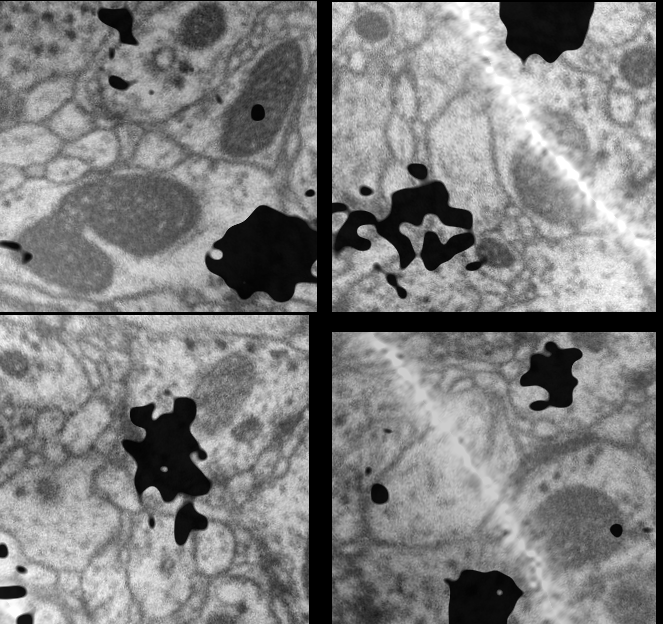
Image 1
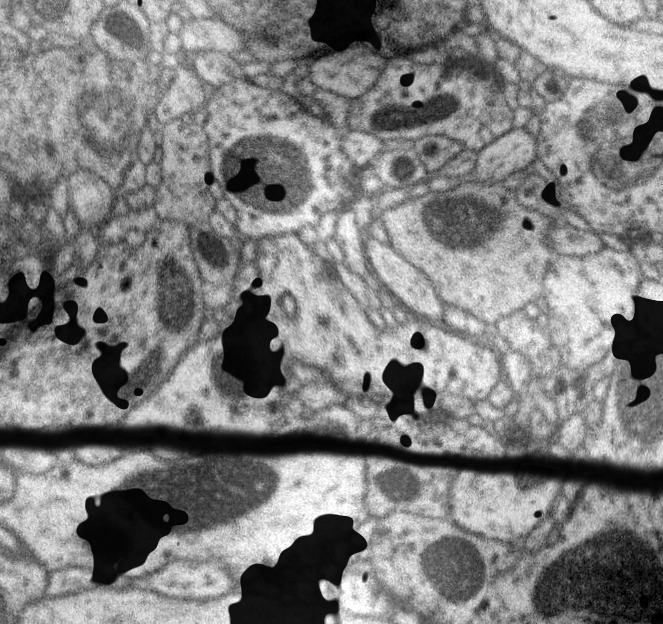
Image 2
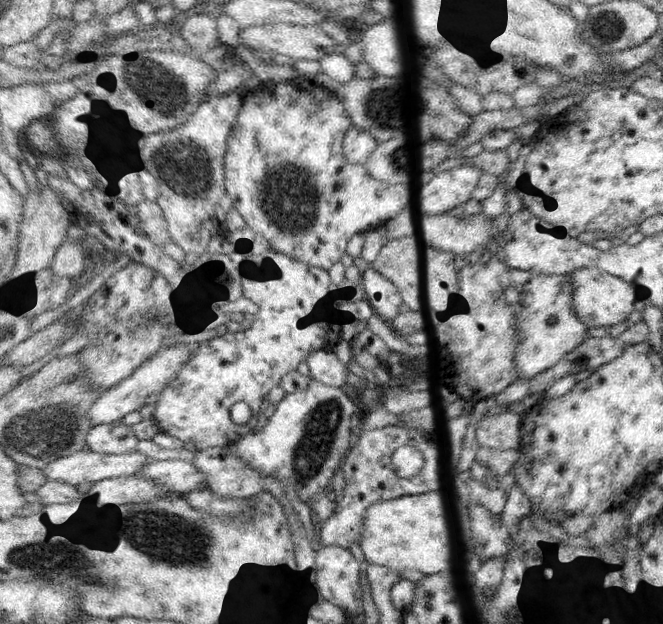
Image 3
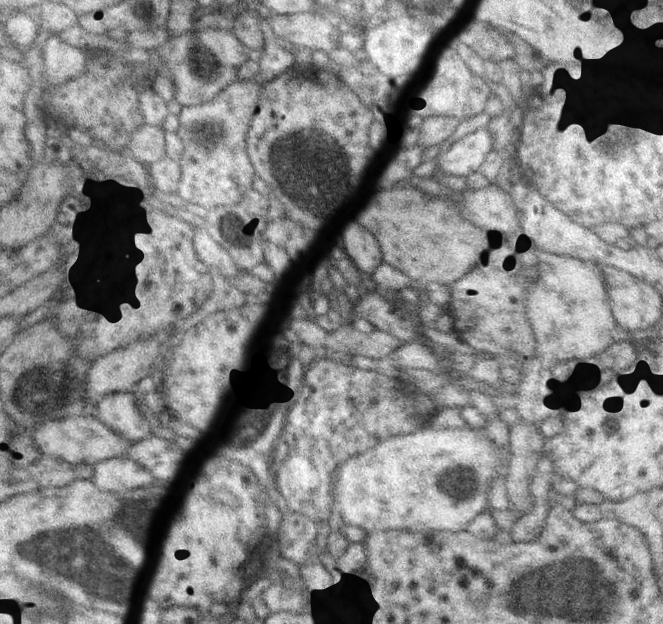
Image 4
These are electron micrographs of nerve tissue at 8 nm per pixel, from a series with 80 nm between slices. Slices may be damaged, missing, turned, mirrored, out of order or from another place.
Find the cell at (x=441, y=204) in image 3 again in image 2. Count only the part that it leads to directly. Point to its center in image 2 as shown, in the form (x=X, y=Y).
(x=514, y=151)

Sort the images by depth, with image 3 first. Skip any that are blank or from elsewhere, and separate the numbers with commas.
3, 4, 1, 2

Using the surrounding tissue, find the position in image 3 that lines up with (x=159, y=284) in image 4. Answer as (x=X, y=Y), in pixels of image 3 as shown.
(x=143, y=330)

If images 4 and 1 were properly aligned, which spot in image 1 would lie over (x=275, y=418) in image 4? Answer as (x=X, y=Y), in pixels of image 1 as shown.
(x=290, y=116)

